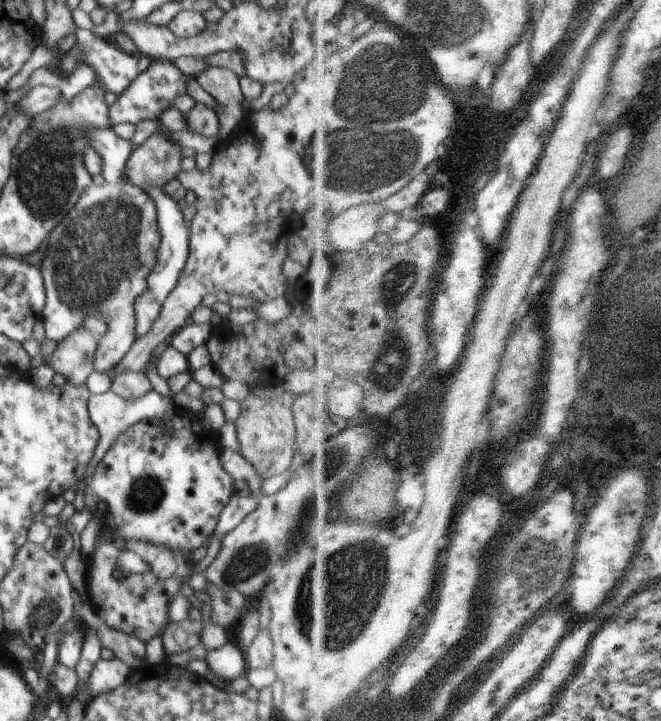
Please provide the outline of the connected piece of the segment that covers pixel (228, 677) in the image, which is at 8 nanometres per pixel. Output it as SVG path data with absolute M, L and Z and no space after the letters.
M230 642L216 648L216 650L208 650L205 660L212 674L222 678L225 682L231 682L248 671L240 646L234 646Z

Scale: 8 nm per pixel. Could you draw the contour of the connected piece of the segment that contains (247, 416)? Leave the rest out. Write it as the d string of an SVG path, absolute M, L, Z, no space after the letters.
M250 393L239 404L240 414L235 421L235 431L240 443L240 455L258 471L262 480L291 470L296 464L296 426L292 403L293 398L287 394L264 399Z

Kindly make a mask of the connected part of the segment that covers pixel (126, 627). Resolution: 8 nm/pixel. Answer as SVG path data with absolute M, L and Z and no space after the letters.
M101 530L96 540L96 549L92 555L94 562L86 574L86 591L88 602L94 613L104 620L112 629L137 637L145 644L156 636L162 636L170 624L167 618L168 604L172 597L179 593L183 582L188 582L188 574L194 567L188 562L187 554L182 551L172 553L163 547L144 544L144 542L126 542L116 539L109 531Z

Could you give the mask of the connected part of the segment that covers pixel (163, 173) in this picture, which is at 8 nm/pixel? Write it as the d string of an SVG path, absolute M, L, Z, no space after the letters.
M163 124L142 145L134 147L126 164L127 182L135 187L164 187L165 184L177 179L181 170L182 148L171 138L171 131Z

